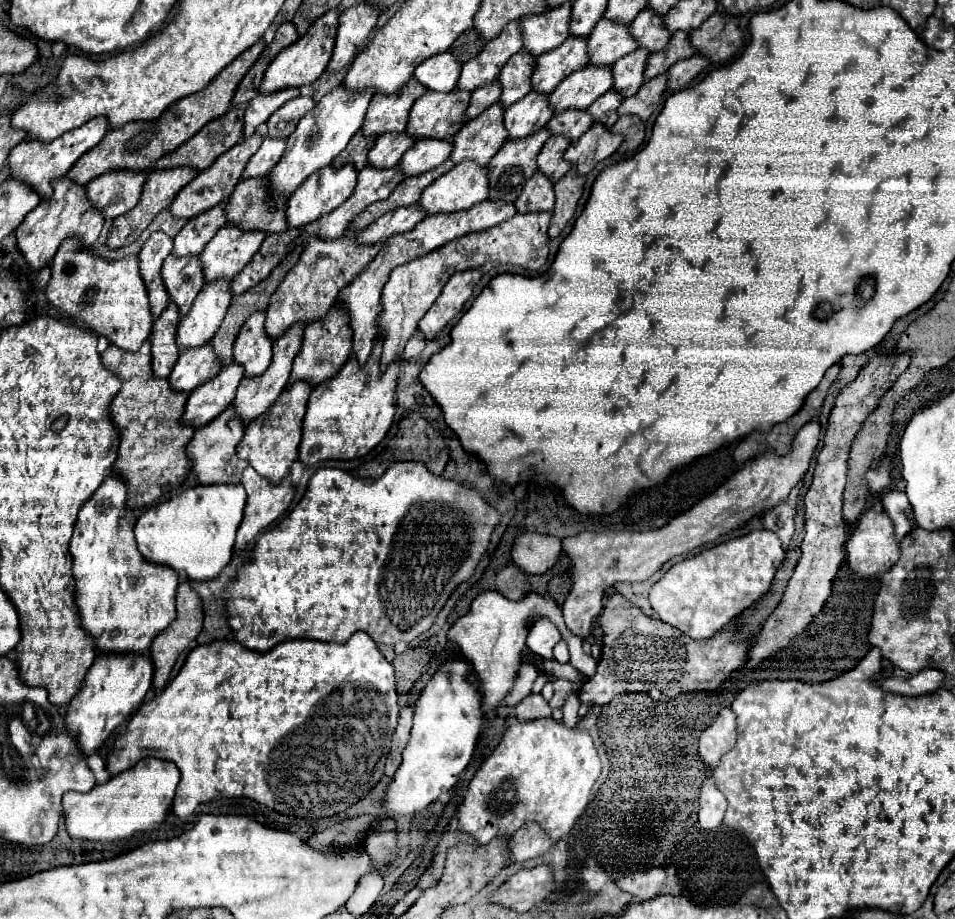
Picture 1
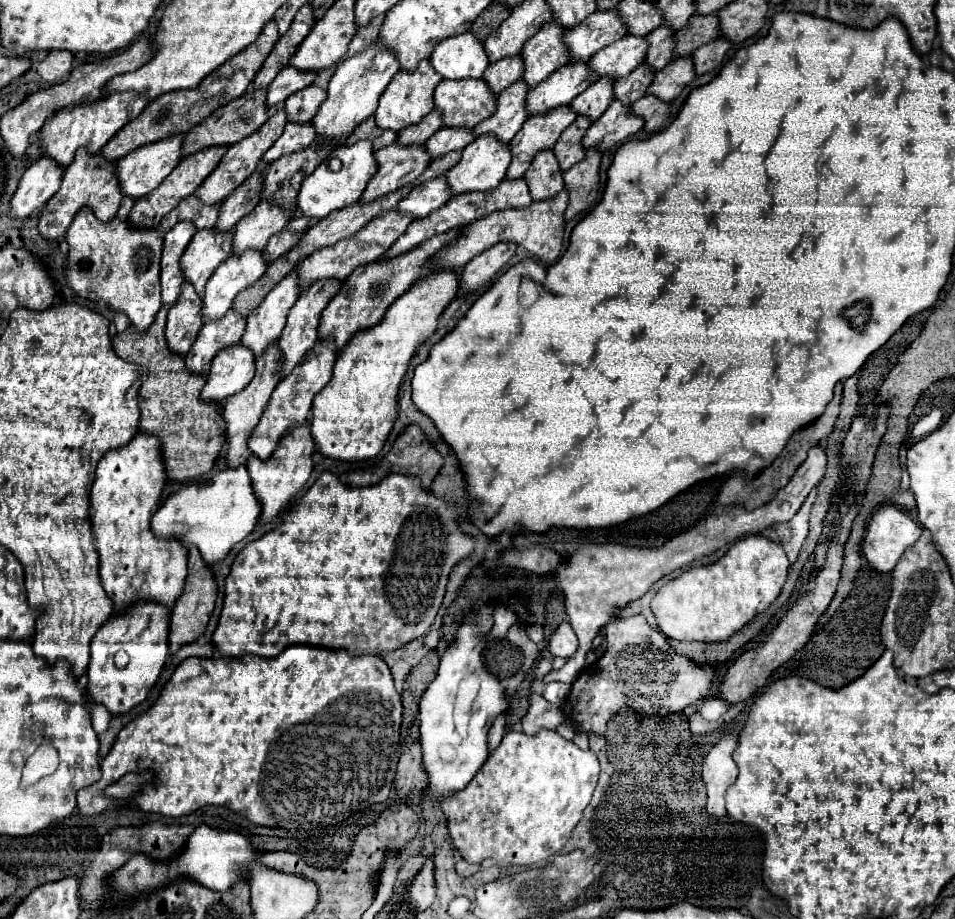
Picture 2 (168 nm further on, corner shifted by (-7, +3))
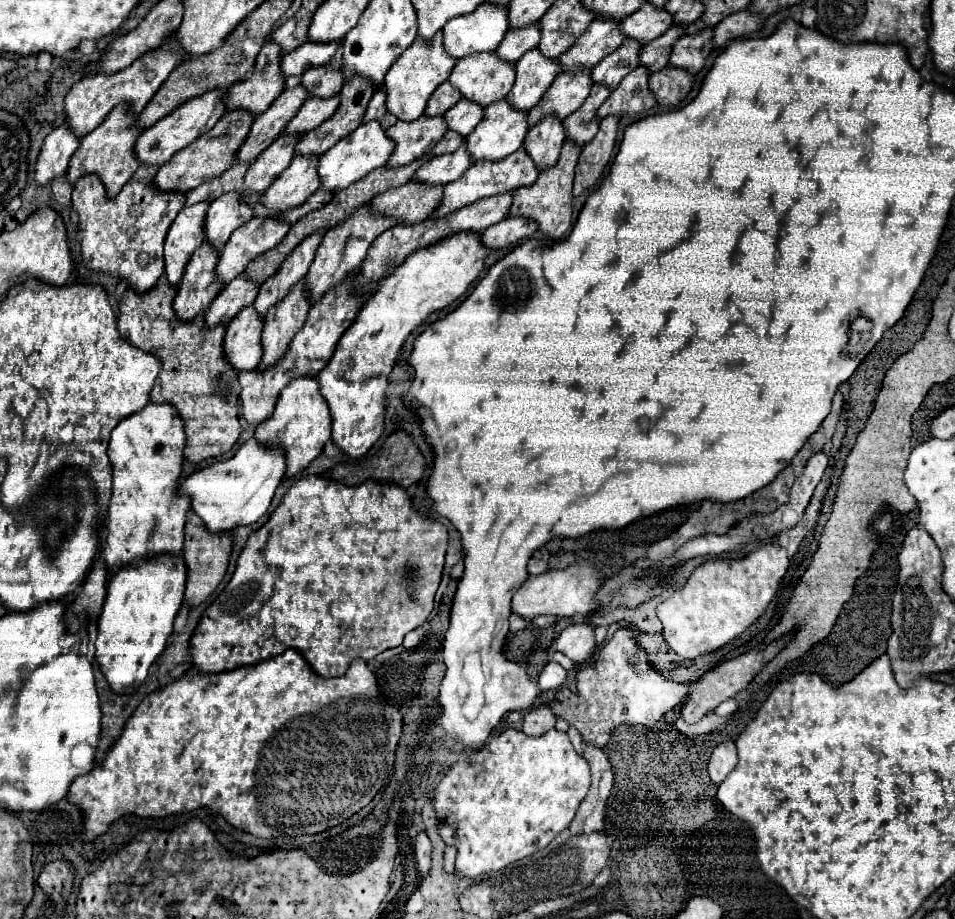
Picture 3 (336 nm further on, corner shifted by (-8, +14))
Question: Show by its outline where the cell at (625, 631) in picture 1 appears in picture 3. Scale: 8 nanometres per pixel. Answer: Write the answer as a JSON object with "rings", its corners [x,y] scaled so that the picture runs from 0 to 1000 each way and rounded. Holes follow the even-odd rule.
{"rings":[[[663,681],[646,686],[629,705],[625,718],[602,733],[602,744],[587,746],[581,753],[581,760],[573,764],[583,781],[590,781],[596,786],[596,790],[602,790],[610,805],[623,814],[634,814],[640,799],[652,788],[682,792],[694,777],[698,777],[719,757],[721,744],[694,740],[694,736],[690,736],[690,731],[677,723],[675,709],[665,699],[665,692],[669,690],[671,688]]]}

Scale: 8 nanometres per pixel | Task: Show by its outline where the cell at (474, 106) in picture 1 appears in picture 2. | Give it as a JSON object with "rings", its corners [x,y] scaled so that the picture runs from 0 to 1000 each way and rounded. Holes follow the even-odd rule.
{"rings":[[[545,62],[526,64],[526,69],[515,69],[505,82],[505,86],[509,88],[509,92],[513,95],[513,99],[517,103],[528,99],[536,90],[540,90],[545,84],[547,84],[547,64]]]}

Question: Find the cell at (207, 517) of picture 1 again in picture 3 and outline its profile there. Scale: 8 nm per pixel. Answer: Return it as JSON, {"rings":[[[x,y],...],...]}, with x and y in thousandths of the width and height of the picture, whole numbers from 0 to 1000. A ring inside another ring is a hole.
{"rings":[[[267,474],[257,479],[248,494],[240,501],[225,503],[200,516],[190,535],[200,540],[200,551],[221,579],[242,579],[248,572],[269,568],[282,553],[292,524],[298,518],[298,487],[294,481],[273,483]]]}

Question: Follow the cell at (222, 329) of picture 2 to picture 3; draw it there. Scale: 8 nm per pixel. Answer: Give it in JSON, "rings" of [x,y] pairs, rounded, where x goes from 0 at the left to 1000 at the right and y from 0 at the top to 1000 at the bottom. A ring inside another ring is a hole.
{"rings":[[[254,296],[246,305],[242,305],[234,318],[221,329],[221,333],[215,339],[215,350],[217,355],[227,355],[227,353],[238,353],[242,346],[257,333],[265,331],[271,318],[271,307],[261,305],[261,300]]]}

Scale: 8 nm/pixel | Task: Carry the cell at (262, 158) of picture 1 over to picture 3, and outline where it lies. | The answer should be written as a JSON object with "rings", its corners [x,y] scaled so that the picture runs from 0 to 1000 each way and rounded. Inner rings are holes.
{"rings":[[[347,104],[347,107],[324,107],[317,118],[313,120],[313,124],[303,133],[303,139],[298,139],[298,144],[311,144],[311,146],[319,146],[326,139],[332,139],[334,135],[338,135],[342,128],[347,128],[351,124],[351,120],[355,118],[357,107],[355,104]]]}

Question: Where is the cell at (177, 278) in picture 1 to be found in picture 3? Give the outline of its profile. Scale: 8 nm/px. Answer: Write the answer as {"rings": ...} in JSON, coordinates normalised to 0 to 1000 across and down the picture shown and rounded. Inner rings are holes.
{"rings":[[[248,207],[236,209],[219,224],[215,239],[215,261],[223,270],[231,272],[240,261],[240,257],[244,255],[244,250],[248,250],[252,244],[257,244],[263,237],[265,237],[265,229],[257,220],[254,211]]]}

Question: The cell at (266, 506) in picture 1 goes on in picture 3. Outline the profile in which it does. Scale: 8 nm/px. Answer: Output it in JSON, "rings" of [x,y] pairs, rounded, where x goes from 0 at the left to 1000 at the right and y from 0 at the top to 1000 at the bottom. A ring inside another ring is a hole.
{"rings":[[[328,409],[305,413],[292,429],[292,435],[288,440],[284,455],[269,464],[267,474],[273,481],[280,481],[280,479],[296,481],[298,496],[301,496],[301,514],[298,514],[301,520],[319,511],[324,503],[328,503],[338,492],[340,481],[347,477],[347,450],[345,450],[342,437],[334,427],[332,413]]]}

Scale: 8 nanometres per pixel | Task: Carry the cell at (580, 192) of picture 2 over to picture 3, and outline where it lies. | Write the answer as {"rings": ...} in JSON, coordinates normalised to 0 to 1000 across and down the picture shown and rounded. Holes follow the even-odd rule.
{"rings":[[[648,124],[631,128],[625,148],[617,157],[610,159],[610,165],[602,183],[602,205],[600,205],[602,213],[621,205],[627,198],[644,161],[648,128],[650,128]]]}

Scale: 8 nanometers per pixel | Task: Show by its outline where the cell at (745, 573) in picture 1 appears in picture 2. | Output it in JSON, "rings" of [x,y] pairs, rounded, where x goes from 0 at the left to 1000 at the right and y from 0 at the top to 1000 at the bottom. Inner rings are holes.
{"rings":[[[798,582],[773,587],[750,613],[727,615],[689,641],[683,652],[689,684],[708,697],[758,697],[806,661],[823,632],[825,617],[827,610],[817,591]]]}

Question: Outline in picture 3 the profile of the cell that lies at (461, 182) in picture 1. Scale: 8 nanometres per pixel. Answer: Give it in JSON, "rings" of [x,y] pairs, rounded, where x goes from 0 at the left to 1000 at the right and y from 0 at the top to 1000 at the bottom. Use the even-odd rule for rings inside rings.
{"rings":[[[529,107],[512,113],[504,135],[487,150],[489,163],[499,174],[525,174],[548,159],[552,122],[539,120]]]}

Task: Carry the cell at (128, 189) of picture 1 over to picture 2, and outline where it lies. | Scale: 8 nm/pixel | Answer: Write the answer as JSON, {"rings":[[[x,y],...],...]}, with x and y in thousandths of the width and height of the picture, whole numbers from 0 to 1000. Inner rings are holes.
{"rings":[[[182,147],[182,151],[174,151],[174,156],[161,156],[161,160],[147,160],[136,169],[121,175],[124,199],[128,212],[138,217],[149,217],[159,210],[186,180],[188,169],[186,160],[191,151]]]}

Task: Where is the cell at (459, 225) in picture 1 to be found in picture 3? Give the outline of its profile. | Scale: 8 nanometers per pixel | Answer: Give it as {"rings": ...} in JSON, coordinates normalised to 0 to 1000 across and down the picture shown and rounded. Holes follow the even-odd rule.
{"rings":[[[543,161],[541,165],[533,168],[531,172],[527,174],[520,174],[520,176],[514,176],[514,174],[504,174],[502,178],[493,178],[493,183],[476,198],[468,200],[466,202],[466,213],[464,213],[464,220],[462,220],[462,226],[455,229],[453,237],[460,237],[460,235],[468,235],[489,222],[495,222],[504,215],[510,215],[510,213],[518,213],[518,211],[527,211],[527,209],[535,209],[535,207],[541,207],[546,202],[556,202],[564,192],[564,185],[560,181],[560,176],[556,174],[556,170],[552,168],[550,161]]]}

